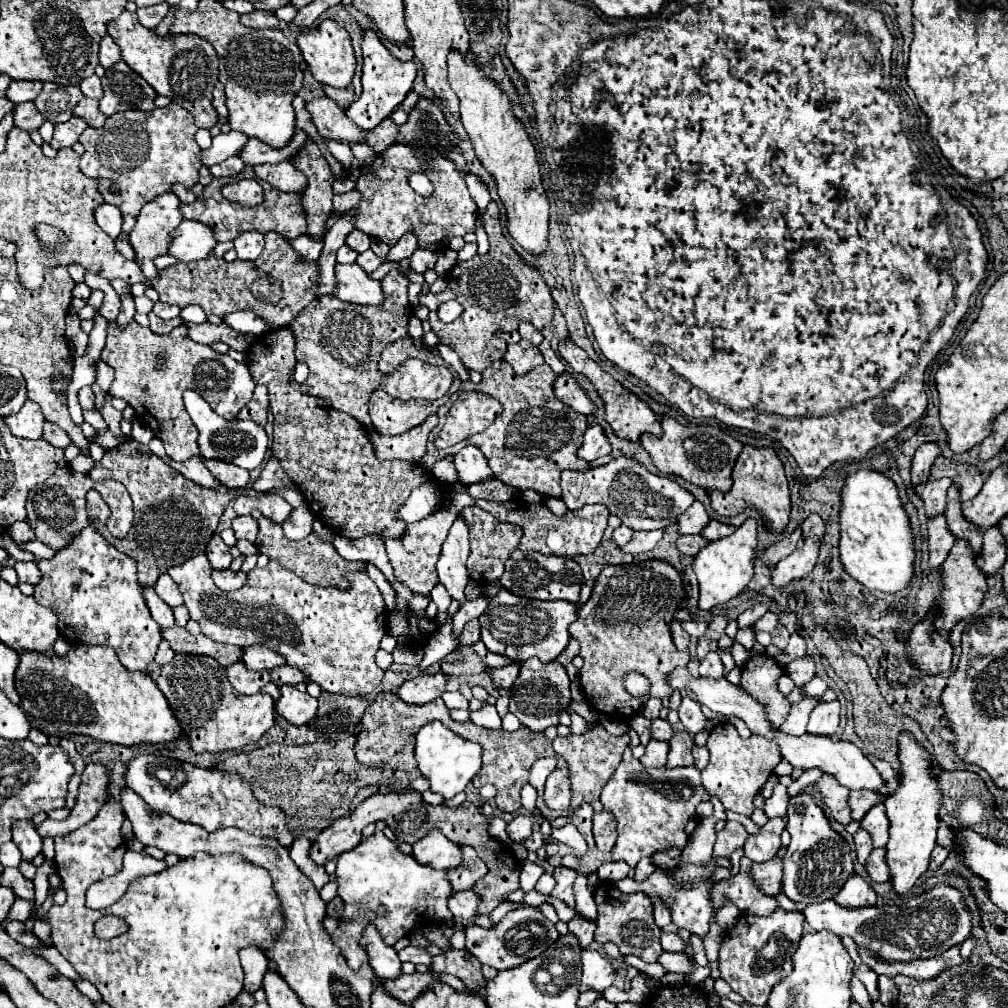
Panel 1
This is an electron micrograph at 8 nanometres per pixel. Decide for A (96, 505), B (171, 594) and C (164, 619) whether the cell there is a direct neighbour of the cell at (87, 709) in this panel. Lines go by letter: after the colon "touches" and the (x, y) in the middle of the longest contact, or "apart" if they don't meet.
A: apart
B: apart
C: apart

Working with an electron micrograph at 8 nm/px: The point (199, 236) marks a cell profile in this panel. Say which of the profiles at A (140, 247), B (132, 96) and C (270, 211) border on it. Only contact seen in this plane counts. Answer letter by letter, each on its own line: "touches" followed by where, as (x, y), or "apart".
A: touches (172, 236)
B: apart
C: touches (205, 224)

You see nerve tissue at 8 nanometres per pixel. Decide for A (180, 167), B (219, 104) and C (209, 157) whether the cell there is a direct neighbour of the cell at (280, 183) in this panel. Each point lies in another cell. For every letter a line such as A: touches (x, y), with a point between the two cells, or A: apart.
A: apart
B: apart
C: apart

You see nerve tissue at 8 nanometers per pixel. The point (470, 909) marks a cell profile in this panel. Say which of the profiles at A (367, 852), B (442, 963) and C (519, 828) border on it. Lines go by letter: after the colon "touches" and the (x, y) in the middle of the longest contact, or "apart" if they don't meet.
A: touches (448, 905)
B: apart
C: apart

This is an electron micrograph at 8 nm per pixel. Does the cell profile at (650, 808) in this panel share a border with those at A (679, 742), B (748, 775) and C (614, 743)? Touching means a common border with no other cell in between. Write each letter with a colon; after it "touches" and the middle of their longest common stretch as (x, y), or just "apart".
A: touches (678, 766)
B: touches (703, 784)
C: touches (609, 779)

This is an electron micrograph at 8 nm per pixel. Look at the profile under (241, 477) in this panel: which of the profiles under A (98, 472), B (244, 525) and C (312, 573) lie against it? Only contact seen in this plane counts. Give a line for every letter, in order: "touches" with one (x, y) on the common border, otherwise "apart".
A: touches (232, 487)
B: apart
C: apart

